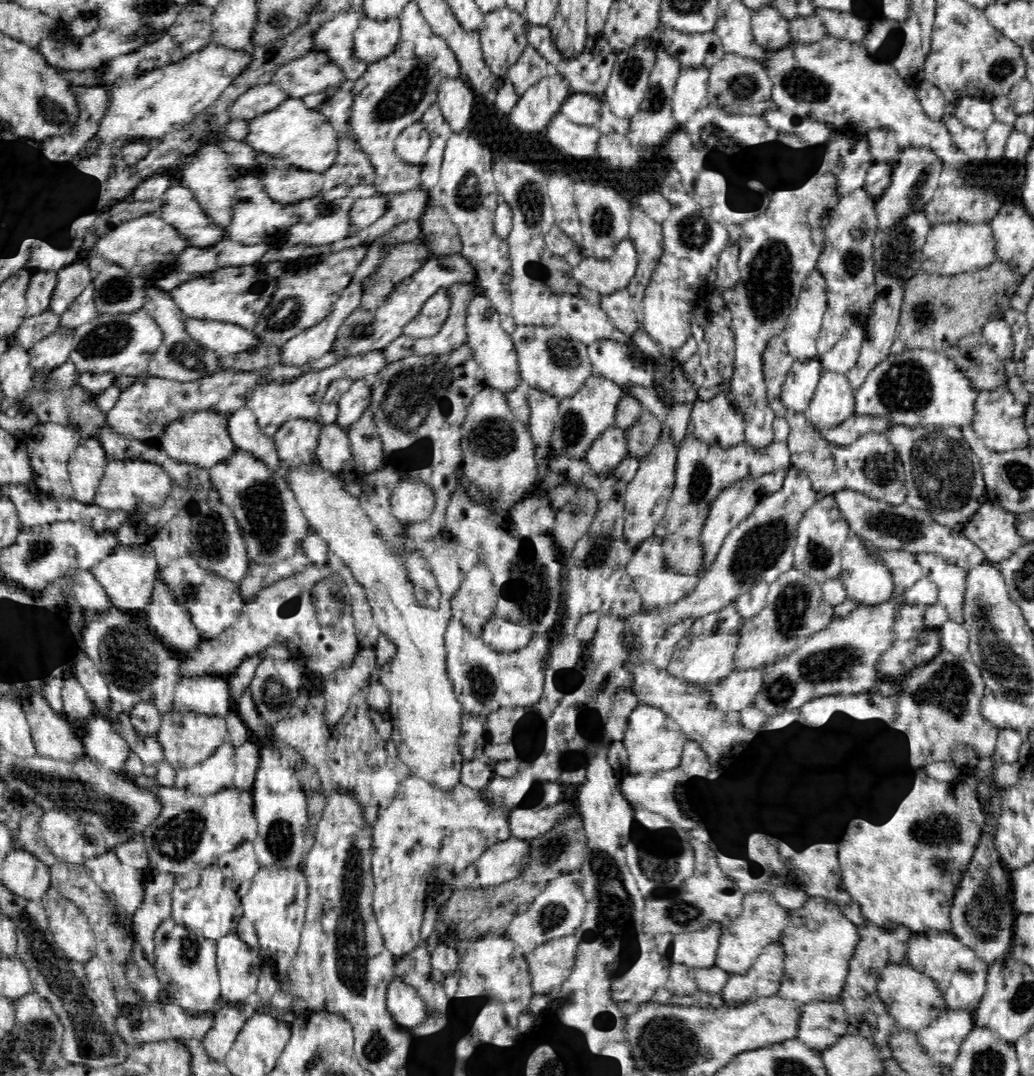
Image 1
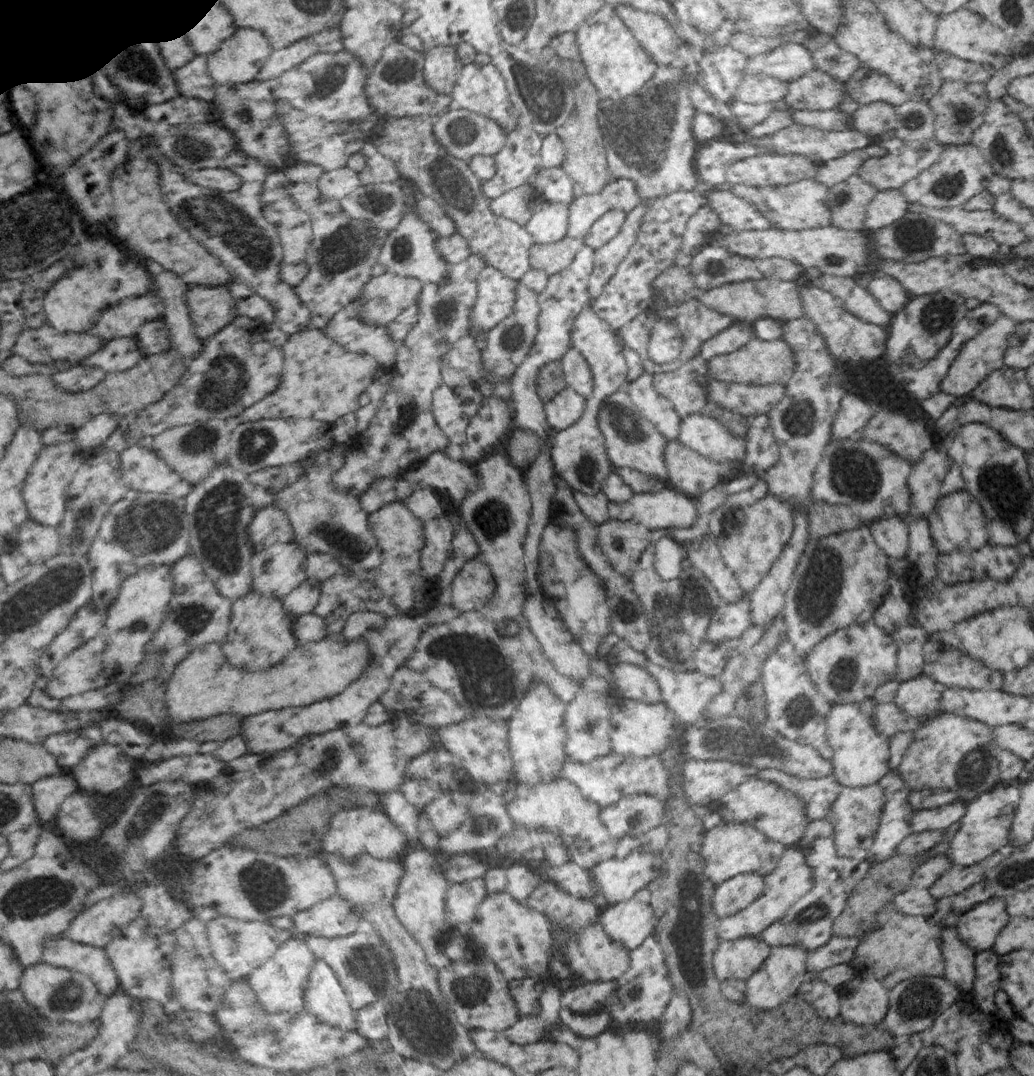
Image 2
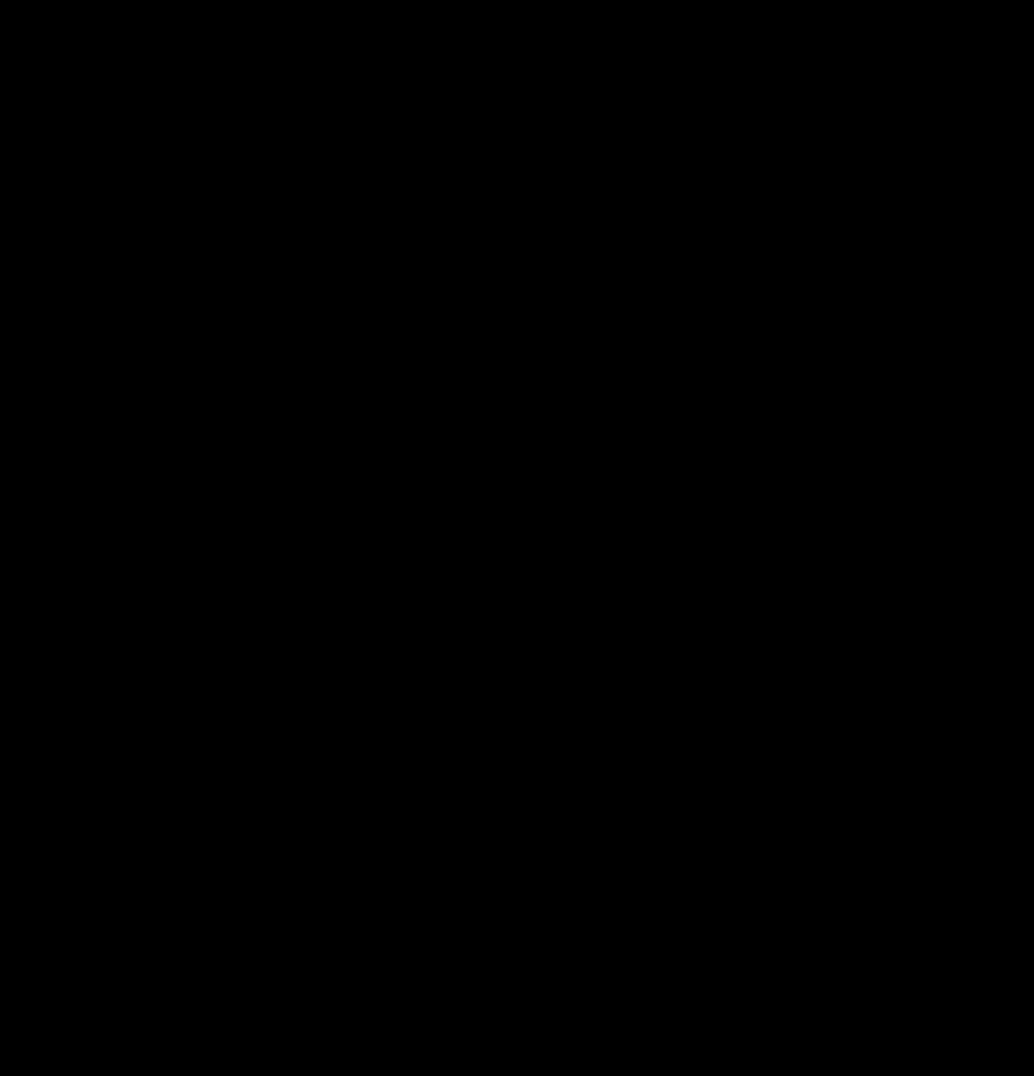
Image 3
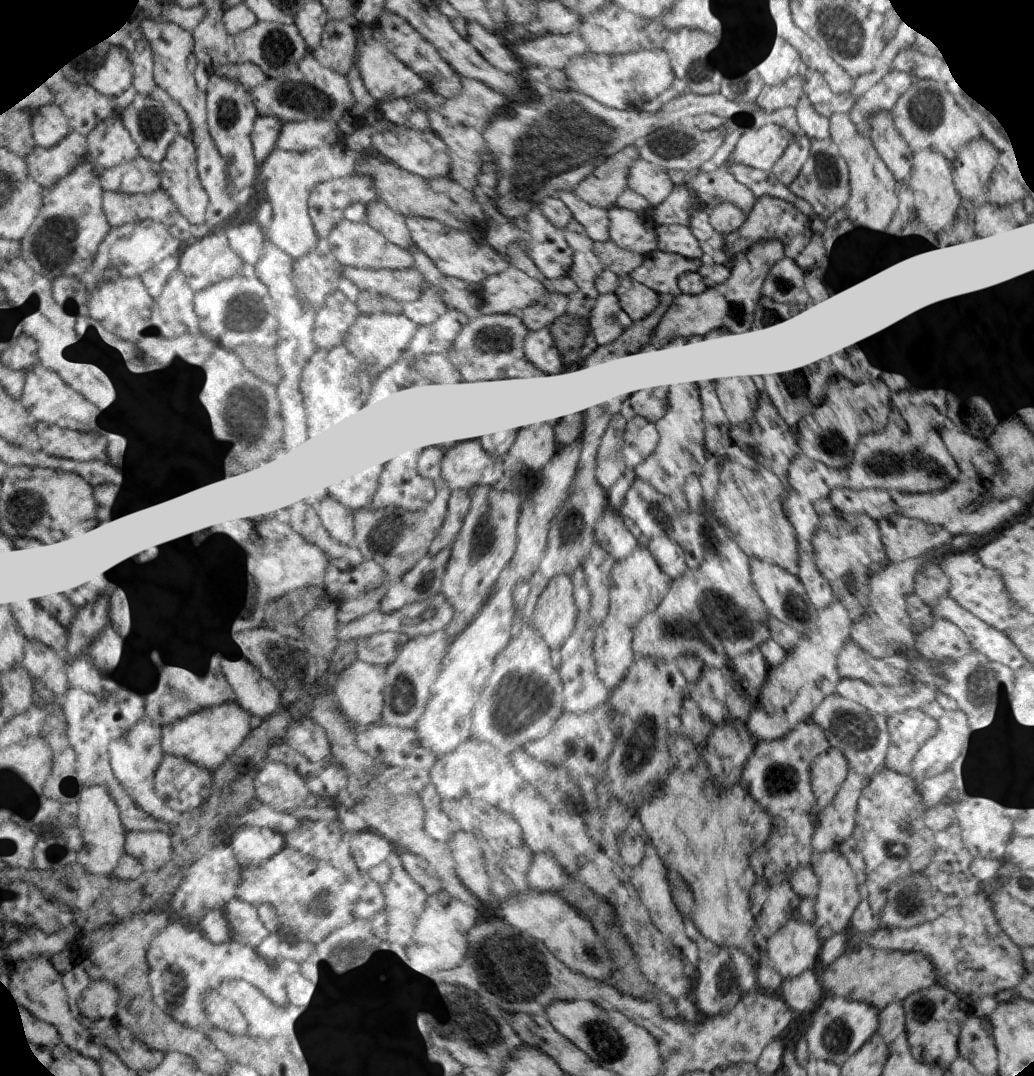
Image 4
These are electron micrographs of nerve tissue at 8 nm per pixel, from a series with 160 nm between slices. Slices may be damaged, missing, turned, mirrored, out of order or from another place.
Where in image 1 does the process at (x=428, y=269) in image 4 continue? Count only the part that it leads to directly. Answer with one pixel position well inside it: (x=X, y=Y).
(x=620, y=307)

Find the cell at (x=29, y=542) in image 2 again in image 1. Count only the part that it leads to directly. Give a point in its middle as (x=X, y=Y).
(x=696, y=949)

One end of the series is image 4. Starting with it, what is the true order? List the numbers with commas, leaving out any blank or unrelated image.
4, 2, 1

